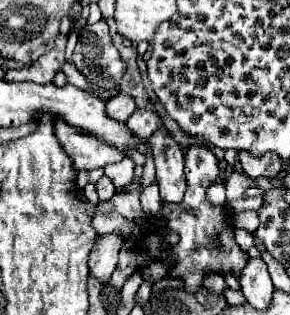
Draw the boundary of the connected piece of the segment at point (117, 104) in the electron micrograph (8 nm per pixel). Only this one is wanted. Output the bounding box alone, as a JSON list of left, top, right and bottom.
[106,92,136,122]

